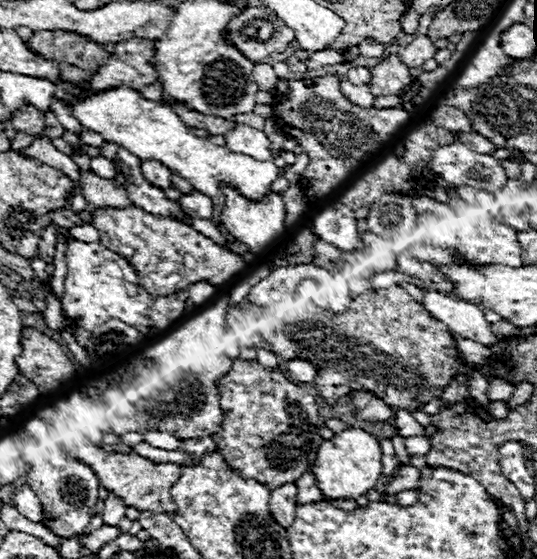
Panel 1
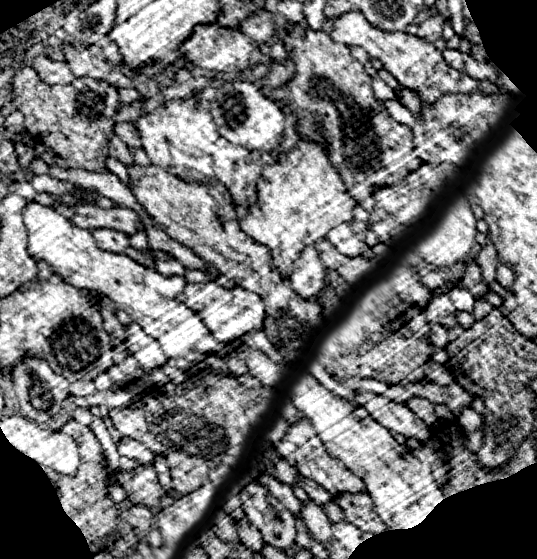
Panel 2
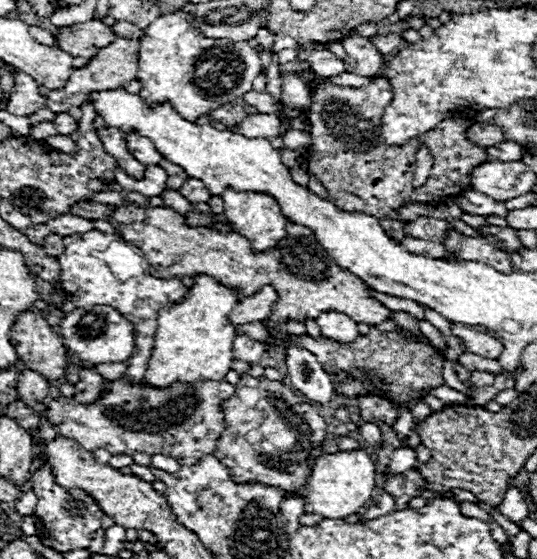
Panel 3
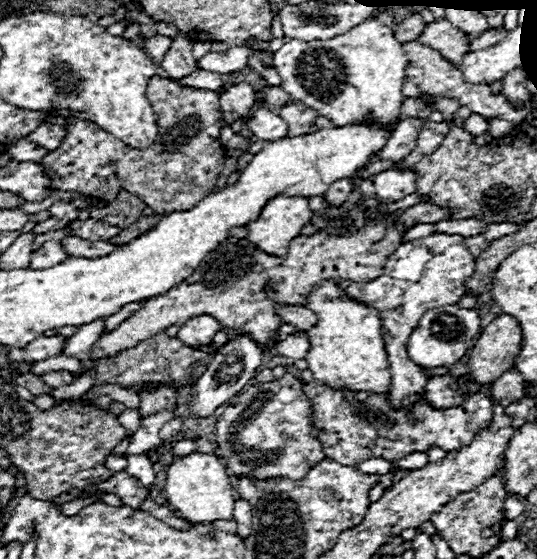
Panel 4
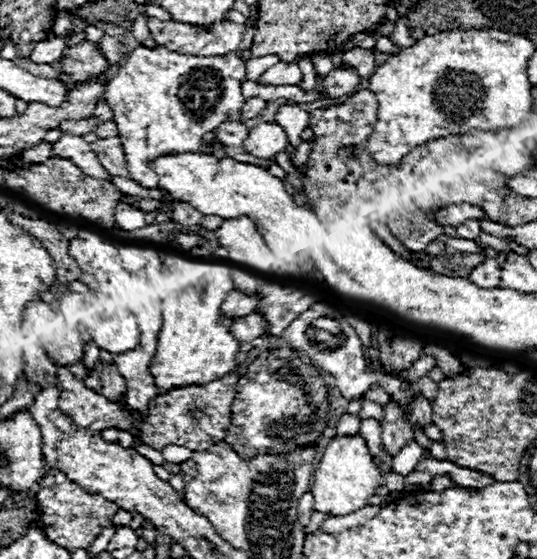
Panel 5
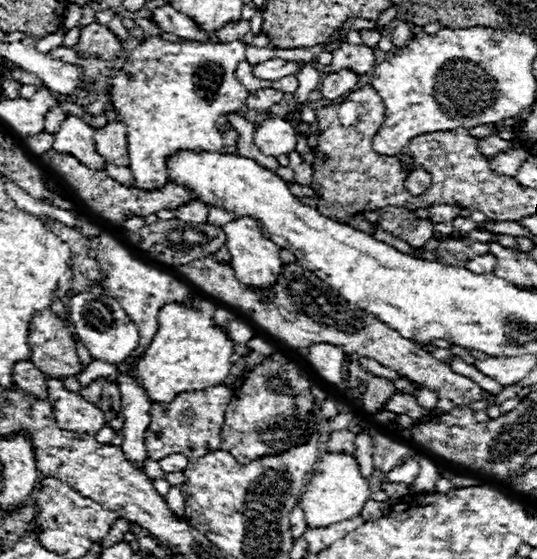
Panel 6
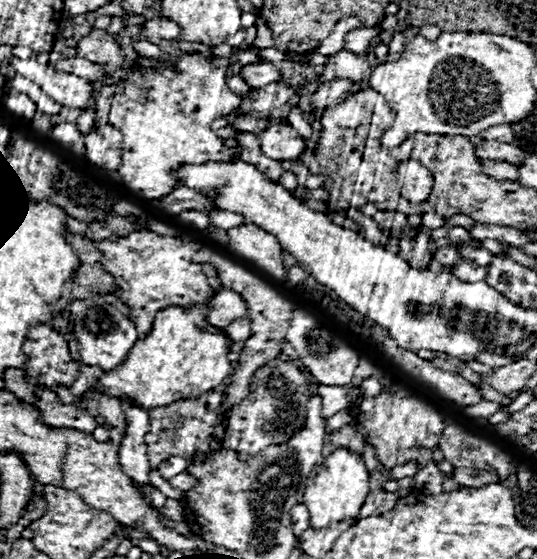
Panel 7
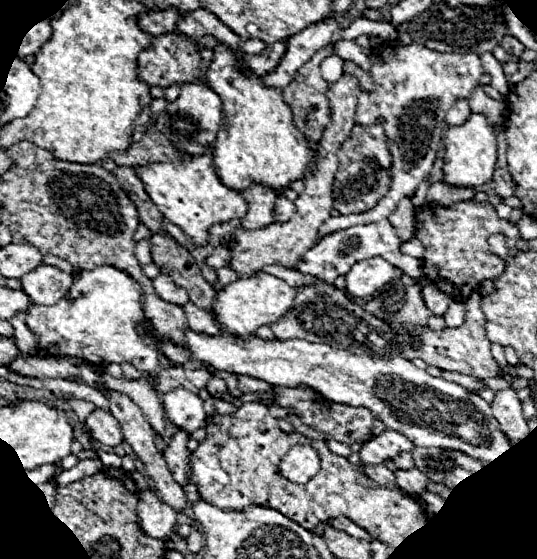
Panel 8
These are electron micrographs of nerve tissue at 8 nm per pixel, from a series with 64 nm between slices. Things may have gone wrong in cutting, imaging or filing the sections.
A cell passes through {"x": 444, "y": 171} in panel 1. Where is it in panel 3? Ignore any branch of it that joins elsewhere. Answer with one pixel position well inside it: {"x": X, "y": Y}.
{"x": 501, "y": 181}

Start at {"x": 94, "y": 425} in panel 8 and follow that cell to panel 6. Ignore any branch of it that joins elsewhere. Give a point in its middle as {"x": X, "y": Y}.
{"x": 275, "y": 70}

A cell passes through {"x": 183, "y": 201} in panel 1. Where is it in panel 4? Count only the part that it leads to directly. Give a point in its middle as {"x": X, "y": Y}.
{"x": 337, "y": 193}

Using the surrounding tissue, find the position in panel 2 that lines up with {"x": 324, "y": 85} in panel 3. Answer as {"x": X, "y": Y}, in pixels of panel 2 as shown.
{"x": 147, "y": 432}

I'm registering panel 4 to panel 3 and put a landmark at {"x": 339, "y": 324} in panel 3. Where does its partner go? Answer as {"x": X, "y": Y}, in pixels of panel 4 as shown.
{"x": 197, "y": 324}

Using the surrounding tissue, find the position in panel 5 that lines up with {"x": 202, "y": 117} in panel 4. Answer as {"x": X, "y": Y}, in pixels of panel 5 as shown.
{"x": 323, "y": 132}

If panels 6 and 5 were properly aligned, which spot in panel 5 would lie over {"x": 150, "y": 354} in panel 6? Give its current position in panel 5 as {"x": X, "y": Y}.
{"x": 154, "y": 350}

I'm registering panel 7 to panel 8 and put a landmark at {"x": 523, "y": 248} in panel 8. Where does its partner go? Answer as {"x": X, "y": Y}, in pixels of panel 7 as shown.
{"x": 442, "y": 462}

